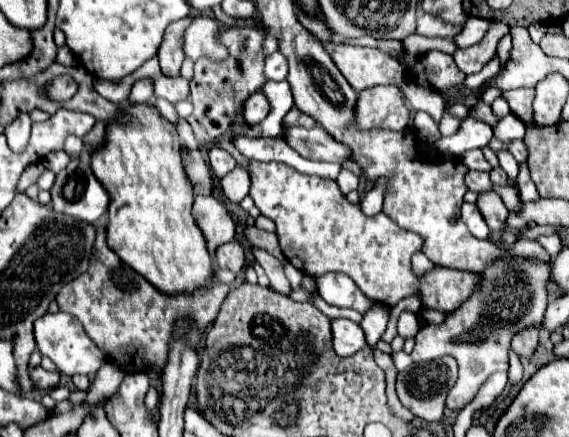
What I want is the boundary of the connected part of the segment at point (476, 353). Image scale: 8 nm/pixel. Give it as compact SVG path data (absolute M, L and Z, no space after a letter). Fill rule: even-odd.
M496 260L482 274L482 288L454 310L444 324L422 324L416 334L416 346L412 350L414 362L426 362L432 358L454 356L458 362L458 380L448 392L446 408L462 410L486 378L494 372L508 372L508 348L516 332L528 326L538 326L544 320L548 306L546 282L550 278L550 266L528 260Z

